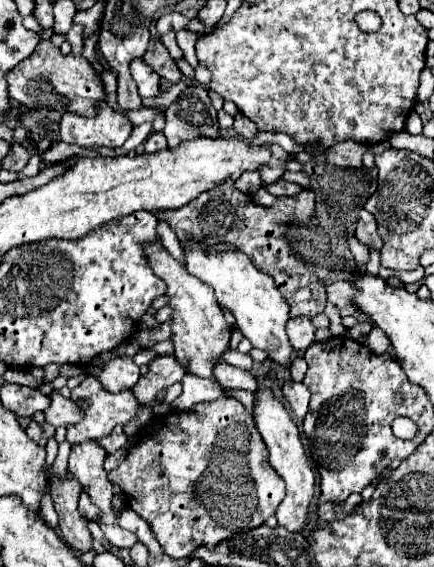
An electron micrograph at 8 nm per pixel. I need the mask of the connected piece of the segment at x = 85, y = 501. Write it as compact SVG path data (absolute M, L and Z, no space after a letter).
M81 492L81 498L79 498L79 512L83 516L87 516L87 520L95 520L95 522L101 520L99 508L95 508L95 504L89 500L89 496L85 492Z

